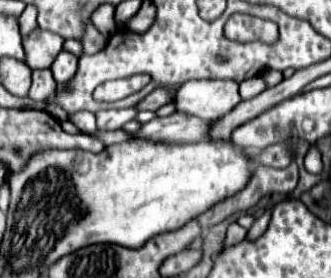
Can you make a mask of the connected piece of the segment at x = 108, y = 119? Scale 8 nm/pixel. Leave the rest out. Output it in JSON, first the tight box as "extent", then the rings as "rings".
{"extent":[97,107,139,131],"rings":[[[129,107],[129,109],[109,109],[109,111],[101,111],[97,113],[97,127],[101,131],[113,131],[113,129],[121,129],[125,123],[133,121],[137,117],[139,109],[137,107]]]}

